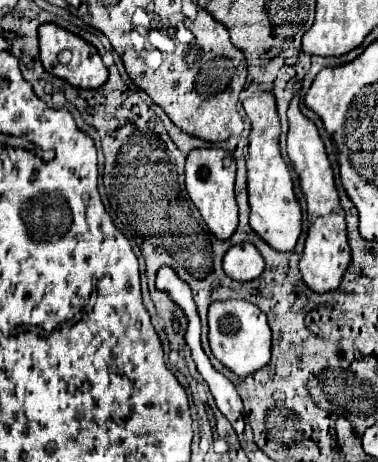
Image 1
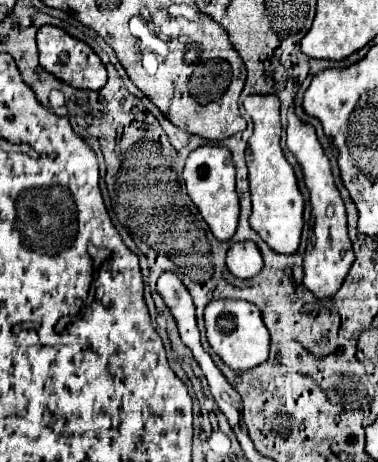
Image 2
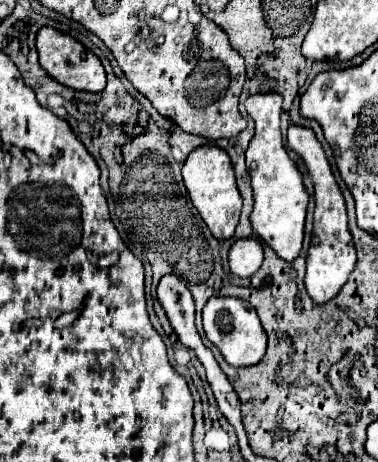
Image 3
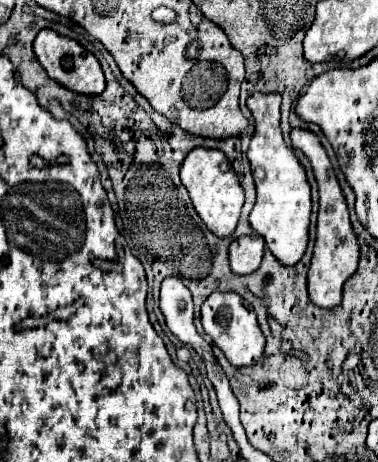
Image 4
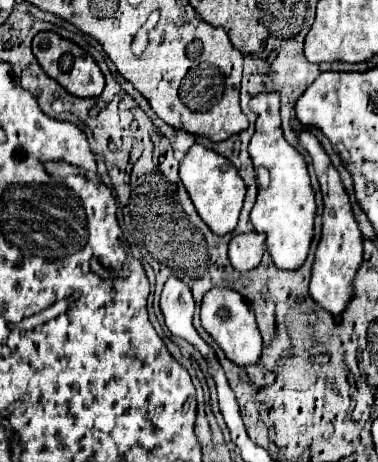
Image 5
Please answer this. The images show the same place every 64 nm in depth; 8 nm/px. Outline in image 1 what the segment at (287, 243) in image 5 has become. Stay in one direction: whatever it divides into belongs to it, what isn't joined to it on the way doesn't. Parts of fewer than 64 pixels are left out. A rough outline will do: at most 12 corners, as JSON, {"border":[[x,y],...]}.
{"border":[[272,92],[242,102],[250,226],[294,250],[302,212],[282,160]]}

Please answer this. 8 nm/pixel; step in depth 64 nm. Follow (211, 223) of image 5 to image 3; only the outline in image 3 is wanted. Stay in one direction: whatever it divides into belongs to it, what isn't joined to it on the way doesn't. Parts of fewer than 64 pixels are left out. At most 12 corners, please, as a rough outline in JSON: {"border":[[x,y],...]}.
{"border":[[200,146],[182,166],[202,220],[228,240],[242,198],[226,150]]}

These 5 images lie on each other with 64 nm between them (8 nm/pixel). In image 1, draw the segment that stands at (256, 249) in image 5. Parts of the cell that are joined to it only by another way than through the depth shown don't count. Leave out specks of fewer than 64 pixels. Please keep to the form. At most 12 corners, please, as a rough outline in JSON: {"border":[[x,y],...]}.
{"border":[[236,244],[224,256],[232,280],[262,276],[264,260],[252,244]]}

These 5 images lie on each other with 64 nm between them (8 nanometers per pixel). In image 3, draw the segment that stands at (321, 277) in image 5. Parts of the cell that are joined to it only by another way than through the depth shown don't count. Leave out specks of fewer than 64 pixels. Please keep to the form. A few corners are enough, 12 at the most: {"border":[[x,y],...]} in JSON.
{"border":[[304,126],[288,148],[314,184],[306,290],[332,300],[356,264],[346,206],[328,158]]}

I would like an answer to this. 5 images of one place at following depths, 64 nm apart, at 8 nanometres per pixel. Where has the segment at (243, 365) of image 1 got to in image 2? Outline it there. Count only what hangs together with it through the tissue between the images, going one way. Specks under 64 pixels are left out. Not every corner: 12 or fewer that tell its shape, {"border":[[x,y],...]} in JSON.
{"border":[[212,300],[208,342],[228,368],[268,360],[270,332],[256,304]]}

